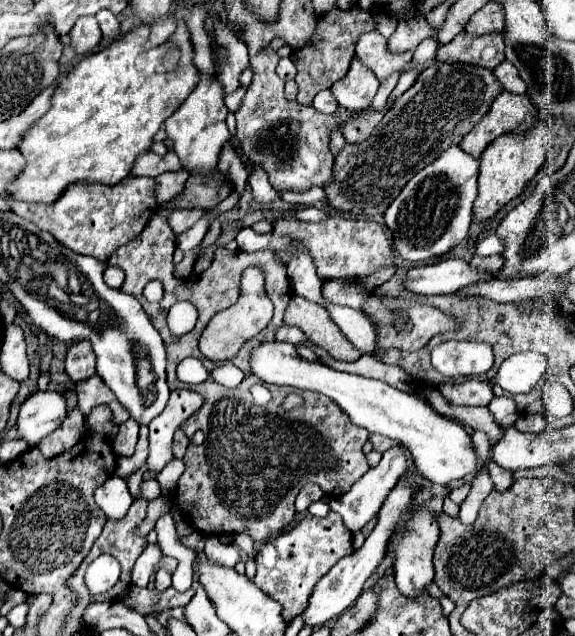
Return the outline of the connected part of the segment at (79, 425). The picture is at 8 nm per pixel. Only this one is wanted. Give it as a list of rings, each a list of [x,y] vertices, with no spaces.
[[[76,392],[70,394],[68,400],[70,400],[68,418],[62,422],[62,426],[56,432],[52,432],[52,434],[44,436],[42,440],[38,440],[36,444],[32,444],[32,448],[38,448],[42,452],[42,456],[48,460],[70,450],[76,442],[80,442],[84,438],[84,432],[86,432],[84,414],[76,406]]]

